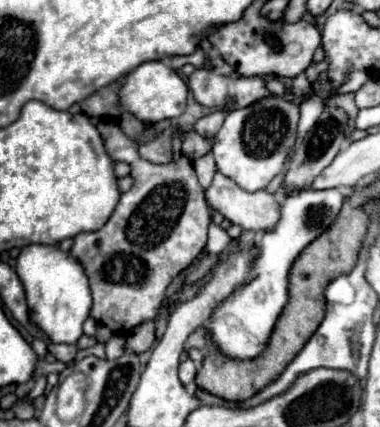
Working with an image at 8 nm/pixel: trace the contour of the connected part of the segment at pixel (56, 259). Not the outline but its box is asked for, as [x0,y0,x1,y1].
[16,244,92,344]

